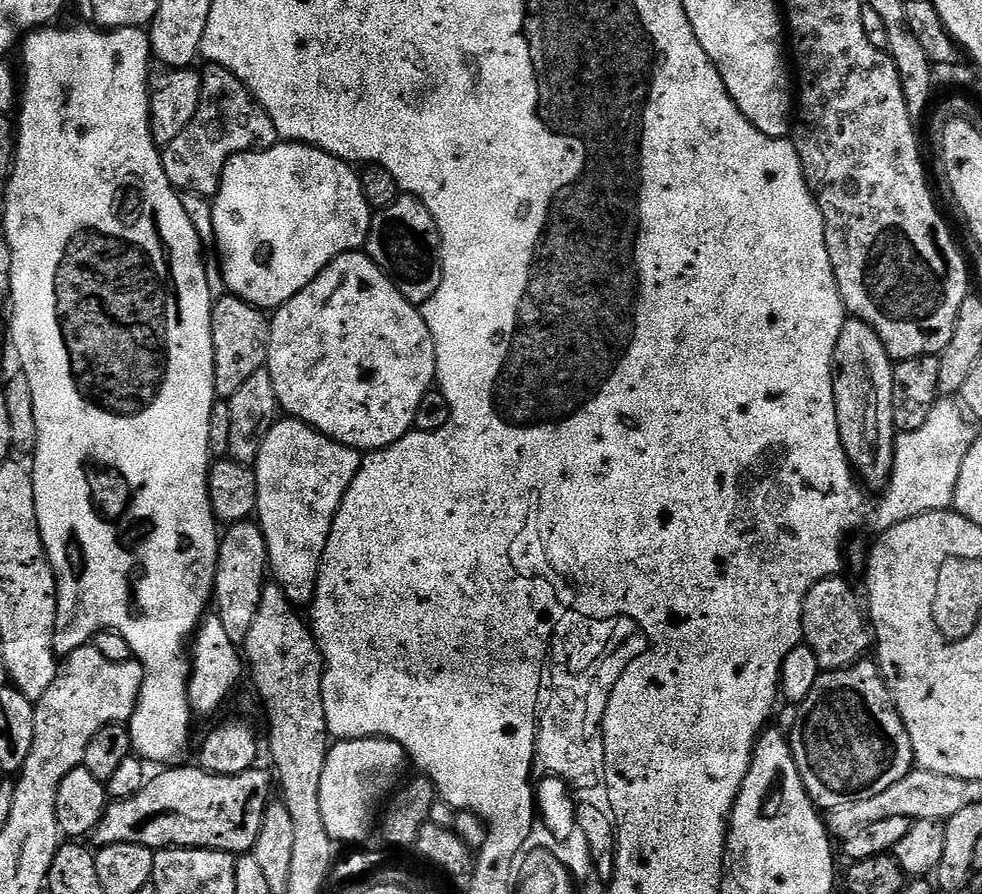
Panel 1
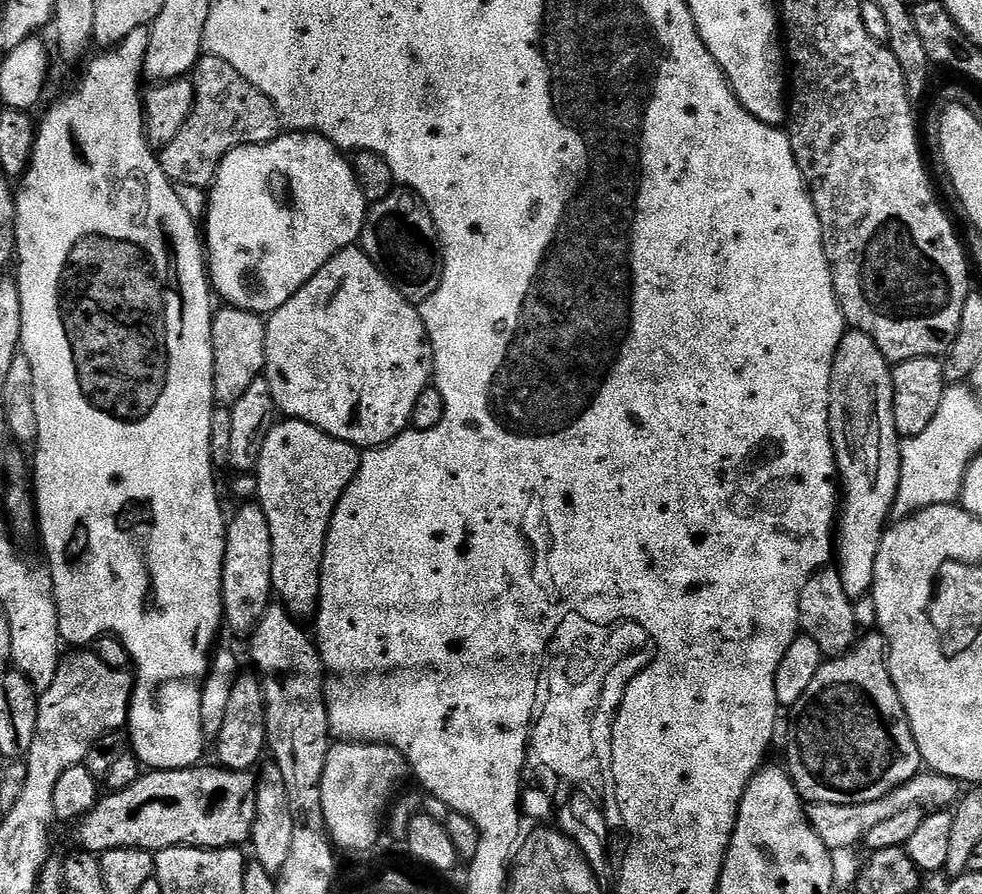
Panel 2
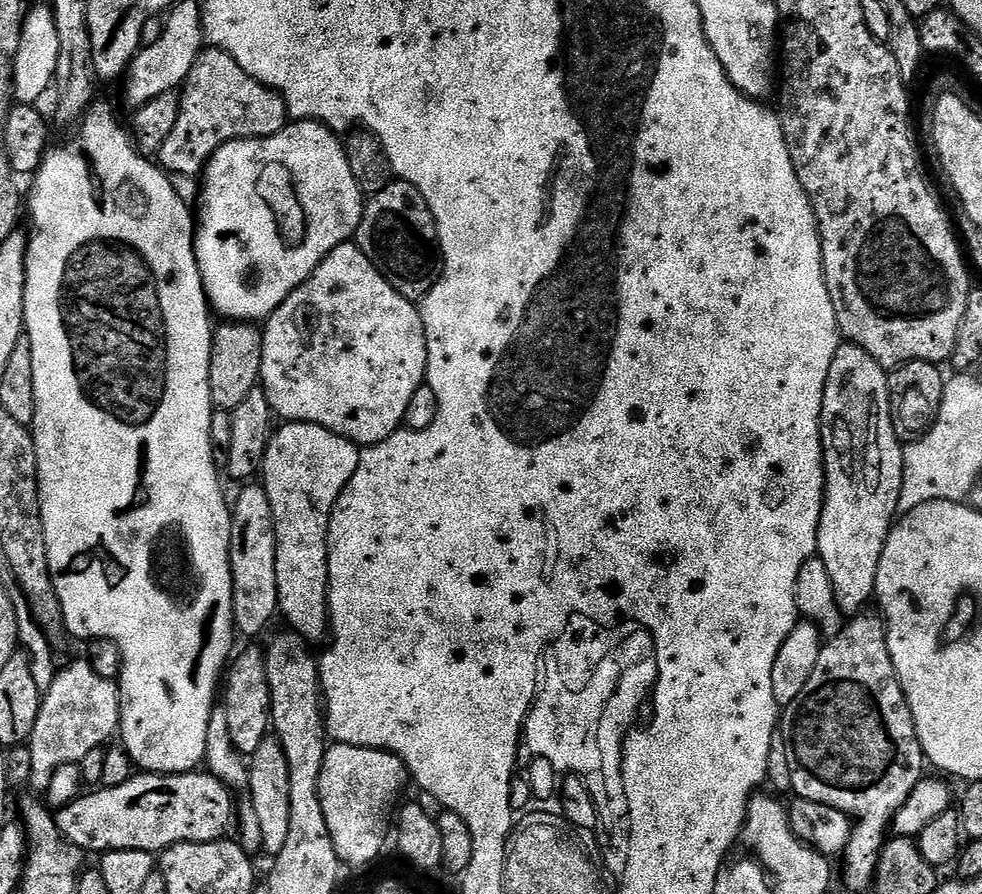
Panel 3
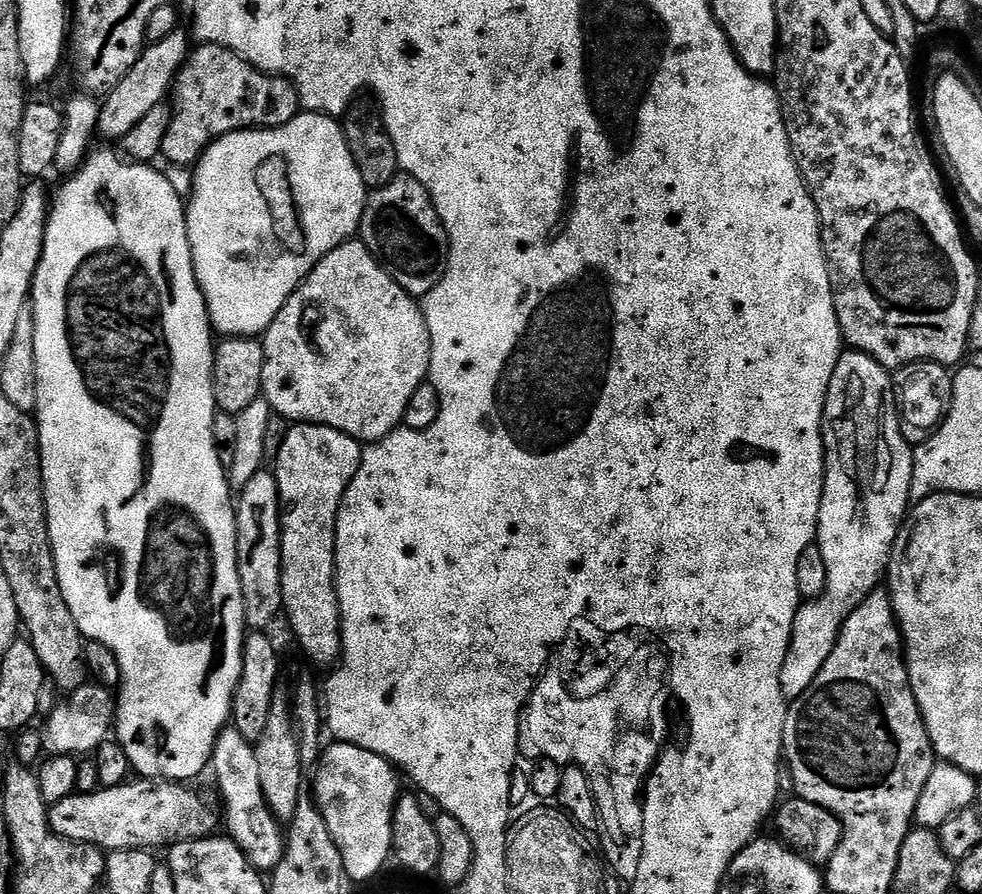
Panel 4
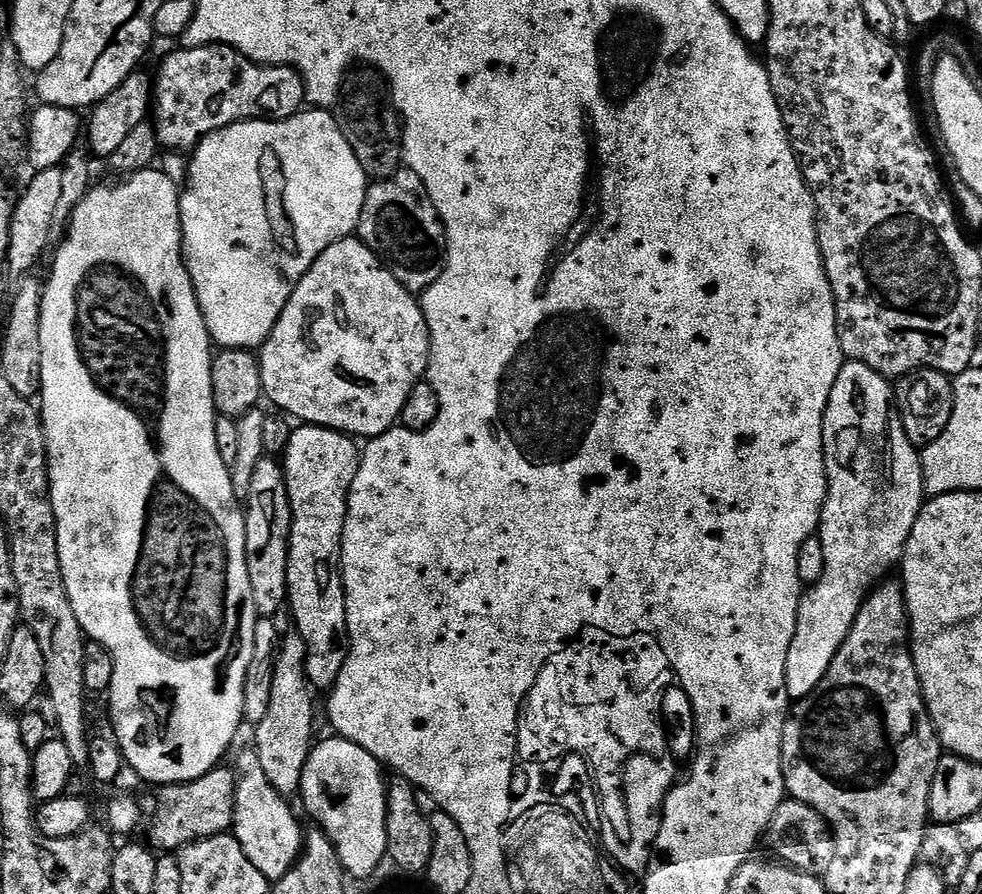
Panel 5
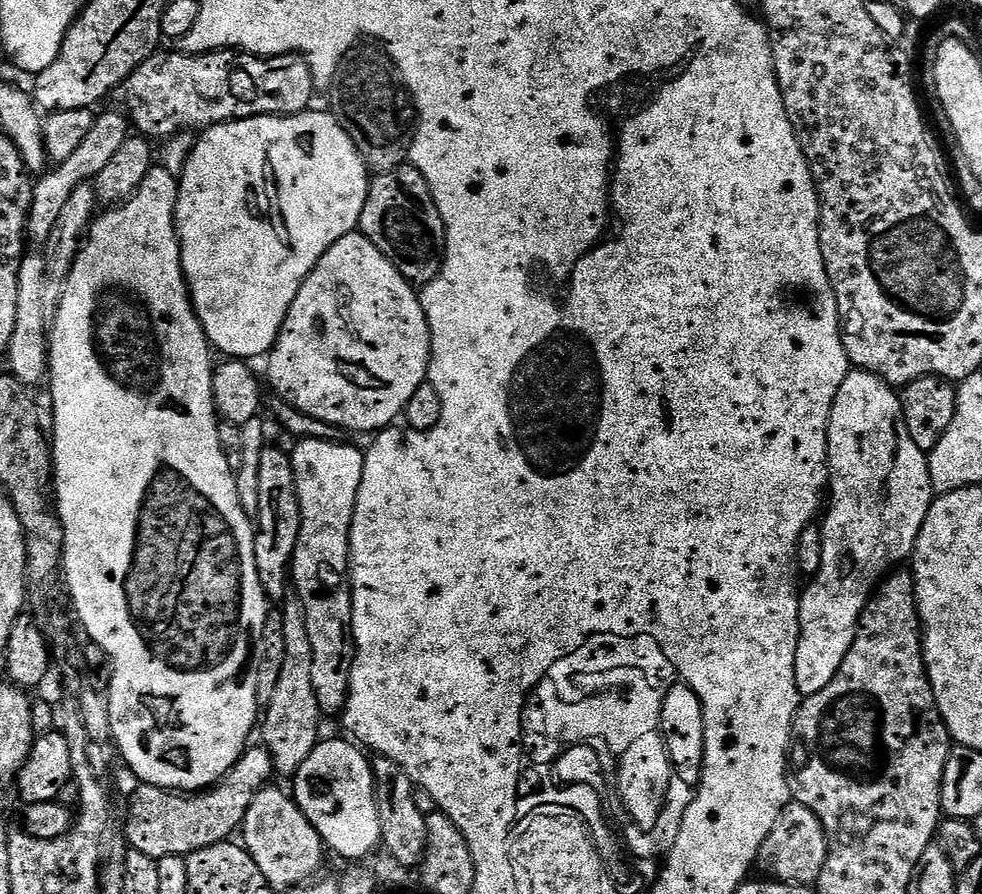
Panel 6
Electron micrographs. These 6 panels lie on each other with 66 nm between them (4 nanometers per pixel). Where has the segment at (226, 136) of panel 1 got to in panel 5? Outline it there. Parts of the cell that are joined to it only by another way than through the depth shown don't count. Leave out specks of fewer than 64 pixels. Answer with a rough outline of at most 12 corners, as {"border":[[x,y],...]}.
{"border":[[228,44],[177,48],[154,76],[161,149],[305,107],[294,68]]}

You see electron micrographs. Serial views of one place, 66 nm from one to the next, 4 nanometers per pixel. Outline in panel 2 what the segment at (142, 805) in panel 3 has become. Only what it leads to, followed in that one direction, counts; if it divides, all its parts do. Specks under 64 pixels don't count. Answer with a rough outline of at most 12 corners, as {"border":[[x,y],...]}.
{"border":[[145,771],[101,795],[79,847],[251,841],[251,771]]}

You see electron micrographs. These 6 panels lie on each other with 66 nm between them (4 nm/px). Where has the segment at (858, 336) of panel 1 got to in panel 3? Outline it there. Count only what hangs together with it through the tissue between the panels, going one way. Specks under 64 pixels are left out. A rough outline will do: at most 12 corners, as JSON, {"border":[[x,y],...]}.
{"border":[[841,343],[824,387],[818,558],[873,599],[904,488],[885,365]]}

